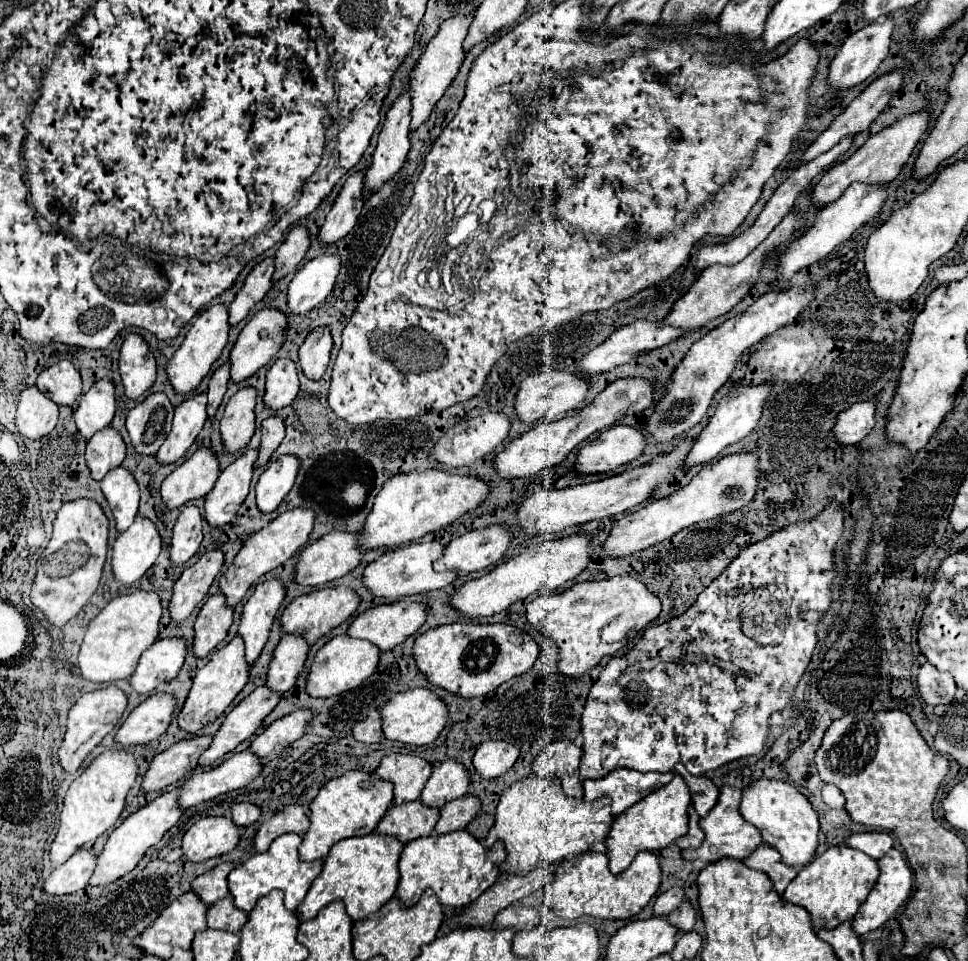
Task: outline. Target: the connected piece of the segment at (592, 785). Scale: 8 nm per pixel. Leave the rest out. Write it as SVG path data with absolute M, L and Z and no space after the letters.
M615 768L611 774L599 780L585 780L585 800L597 800L601 796L609 796L613 806L613 814L625 812L629 806L639 802L645 794L649 794L655 786L657 776L653 774L641 774L637 770L629 768Z

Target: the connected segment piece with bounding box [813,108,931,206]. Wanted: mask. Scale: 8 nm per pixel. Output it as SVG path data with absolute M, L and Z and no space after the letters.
M923 108L923 110L915 112L915 114L907 114L905 118L897 120L895 124L891 124L891 126L883 128L881 132L873 134L855 154L851 154L849 160L831 166L823 174L823 178L813 186L813 202L817 206L825 206L825 204L833 202L855 180L857 182L867 182L867 184L885 184L885 182L891 182L901 172L901 168L909 160L913 148L917 146L917 142L925 134L925 130L929 126L929 118L931 118L931 110Z

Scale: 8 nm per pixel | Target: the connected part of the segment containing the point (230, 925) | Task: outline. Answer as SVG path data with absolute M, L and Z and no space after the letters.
M227 896L215 902L207 910L208 928L236 932L246 923L248 914L233 906L233 898Z

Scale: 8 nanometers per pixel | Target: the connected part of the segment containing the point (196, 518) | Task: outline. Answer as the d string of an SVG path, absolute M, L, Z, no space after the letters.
M193 504L185 506L183 512L177 518L177 524L173 528L173 540L171 540L171 562L175 566L185 564L189 558L193 558L201 546L203 540L203 516L201 510Z

